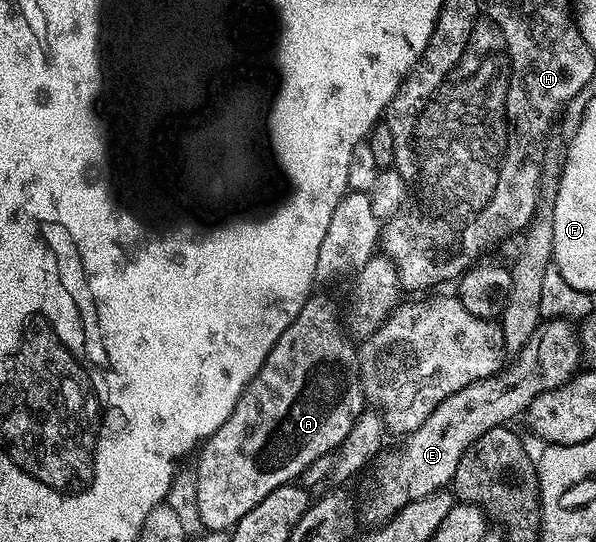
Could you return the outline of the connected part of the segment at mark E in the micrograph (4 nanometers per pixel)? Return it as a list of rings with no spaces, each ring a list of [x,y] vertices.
[[[546,322],[546,344],[542,344],[542,348],[546,348],[546,360],[550,360],[550,364],[546,364],[546,360],[542,360],[542,376],[538,376],[538,380],[530,380],[530,384],[518,384],[518,388],[514,388],[514,392],[506,392],[506,396],[498,396],[498,400],[490,400],[490,392],[478,392],[478,388],[473,384],[468,385],[467,388],[461,388],[459,392],[452,393],[448,398],[444,398],[444,402],[436,405],[428,414],[426,421],[401,441],[406,460],[400,460],[400,466],[406,466],[406,472],[410,476],[414,476],[412,490],[414,490],[414,486],[420,484],[422,493],[425,496],[431,496],[433,492],[445,489],[454,479],[456,466],[460,466],[460,458],[466,453],[467,448],[471,448],[483,434],[488,430],[505,425],[510,422],[506,420],[512,419],[513,416],[518,415],[519,417],[526,405],[538,393],[547,392],[549,388],[559,388],[571,379],[576,370],[574,363],[578,364],[580,360],[580,346],[575,329],[572,330],[569,326],[571,325],[566,322]]]

